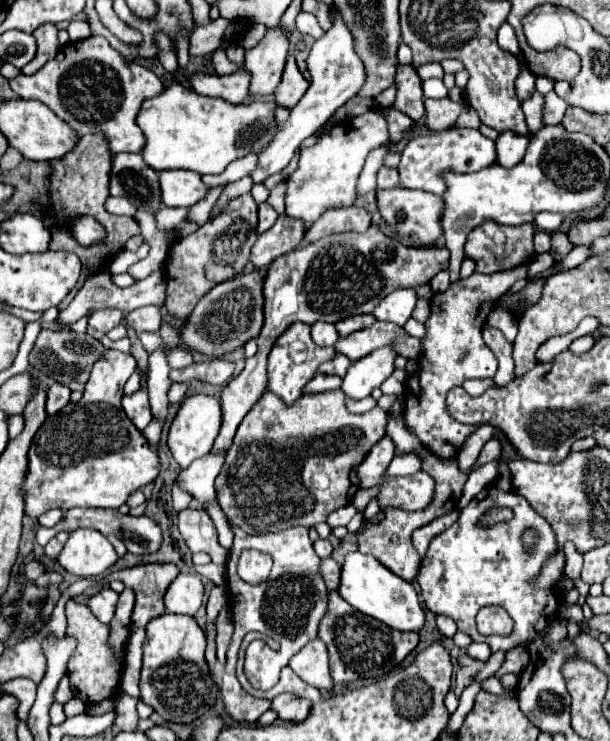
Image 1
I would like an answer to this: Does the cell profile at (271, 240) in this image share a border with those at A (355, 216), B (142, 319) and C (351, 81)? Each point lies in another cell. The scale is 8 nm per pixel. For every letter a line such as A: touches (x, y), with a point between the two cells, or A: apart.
A: touches (304, 234)
B: apart
C: apart

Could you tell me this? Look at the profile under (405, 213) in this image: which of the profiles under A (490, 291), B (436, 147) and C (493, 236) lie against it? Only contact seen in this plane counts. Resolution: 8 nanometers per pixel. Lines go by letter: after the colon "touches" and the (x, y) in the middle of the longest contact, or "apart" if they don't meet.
A: apart
B: touches (420, 189)
C: apart

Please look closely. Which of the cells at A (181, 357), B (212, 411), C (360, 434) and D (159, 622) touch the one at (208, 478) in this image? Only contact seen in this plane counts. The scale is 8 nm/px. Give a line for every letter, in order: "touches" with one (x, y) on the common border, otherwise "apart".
A: apart
B: touches (195, 459)
C: touches (215, 479)
D: apart

